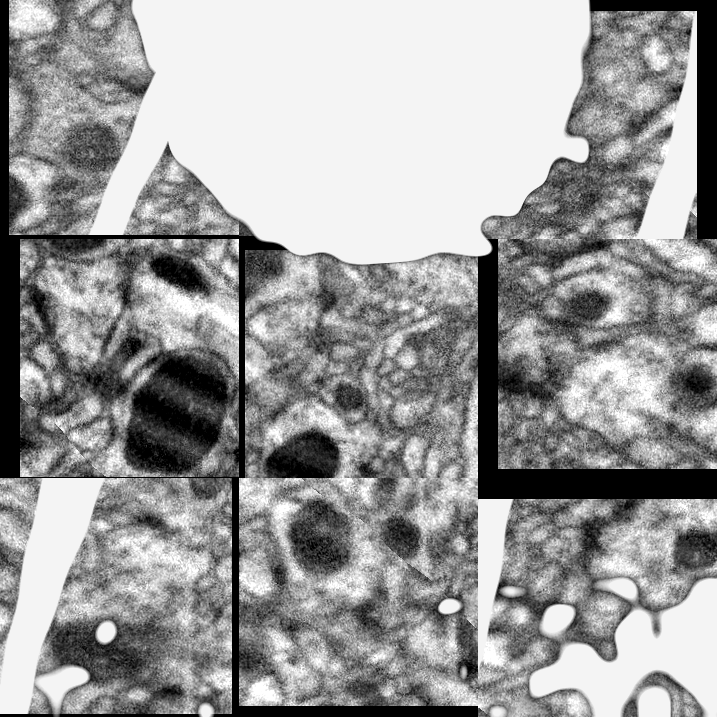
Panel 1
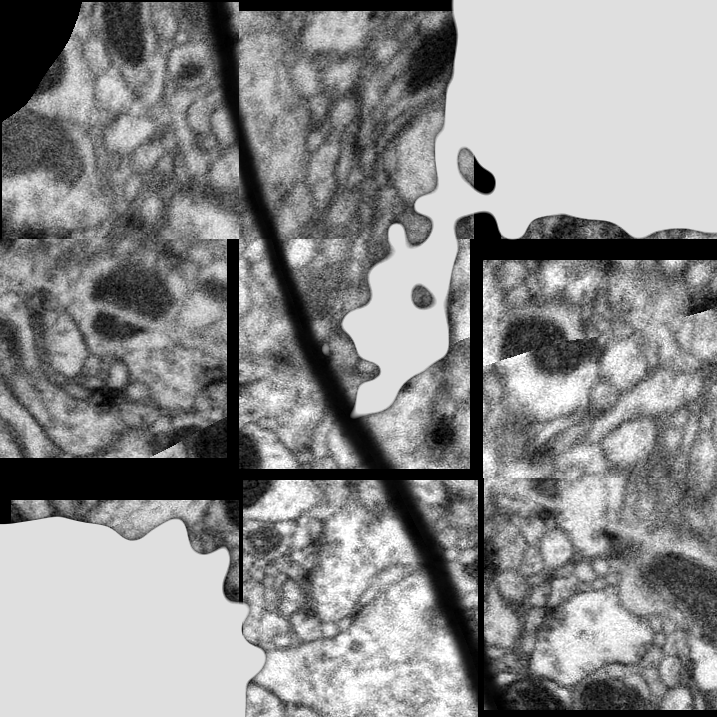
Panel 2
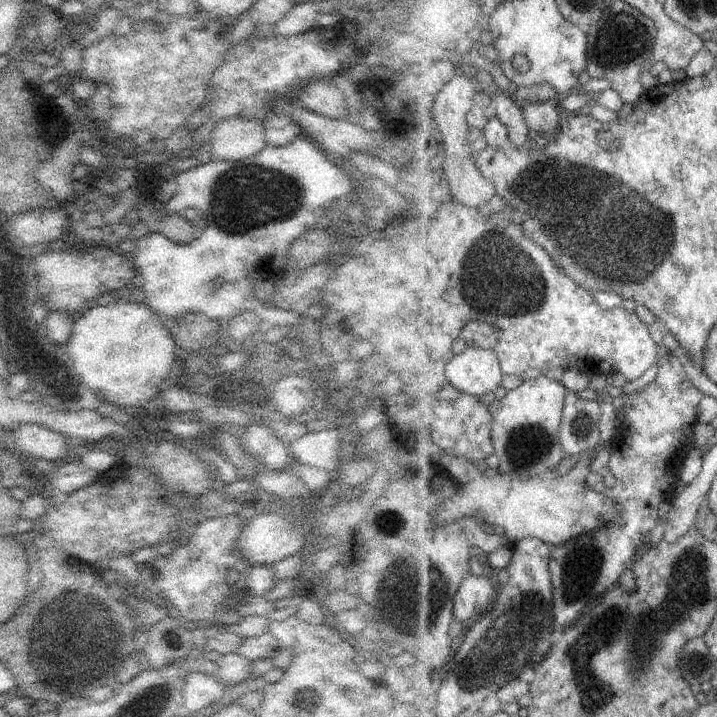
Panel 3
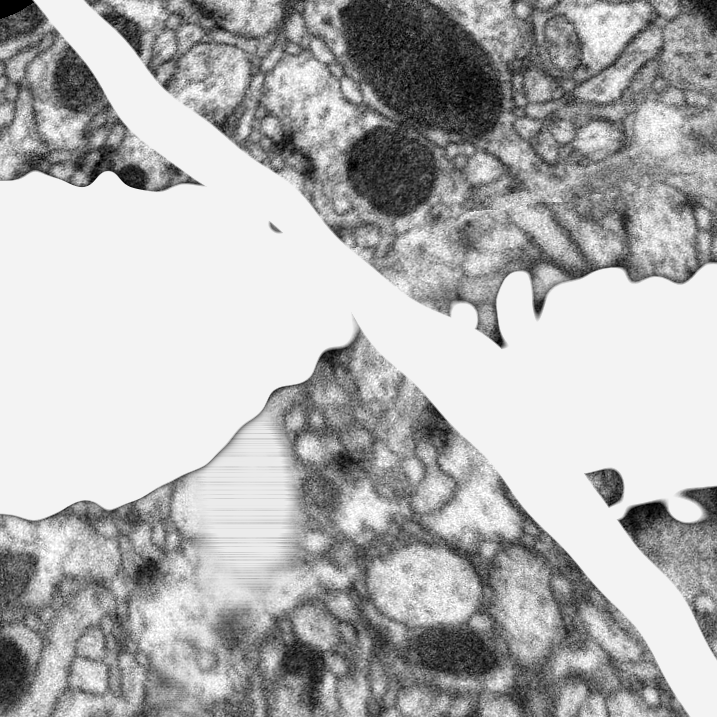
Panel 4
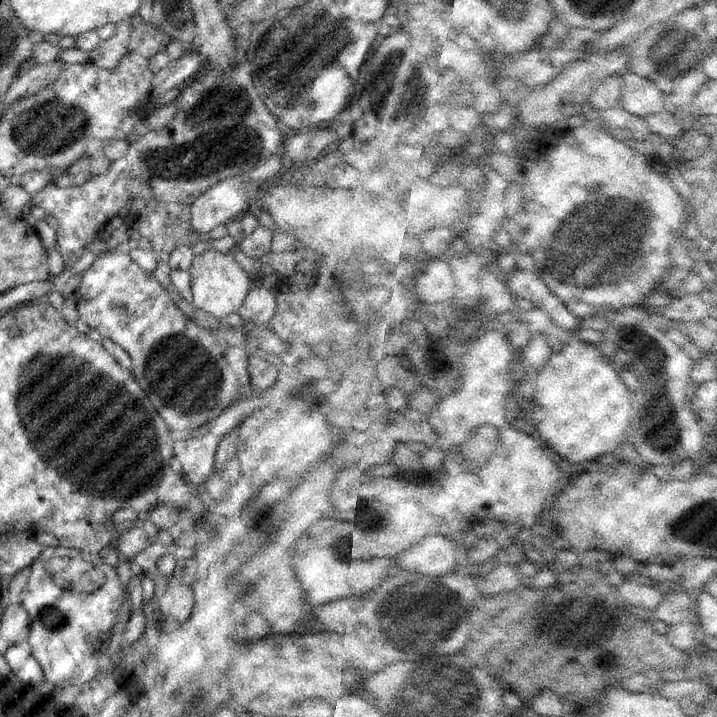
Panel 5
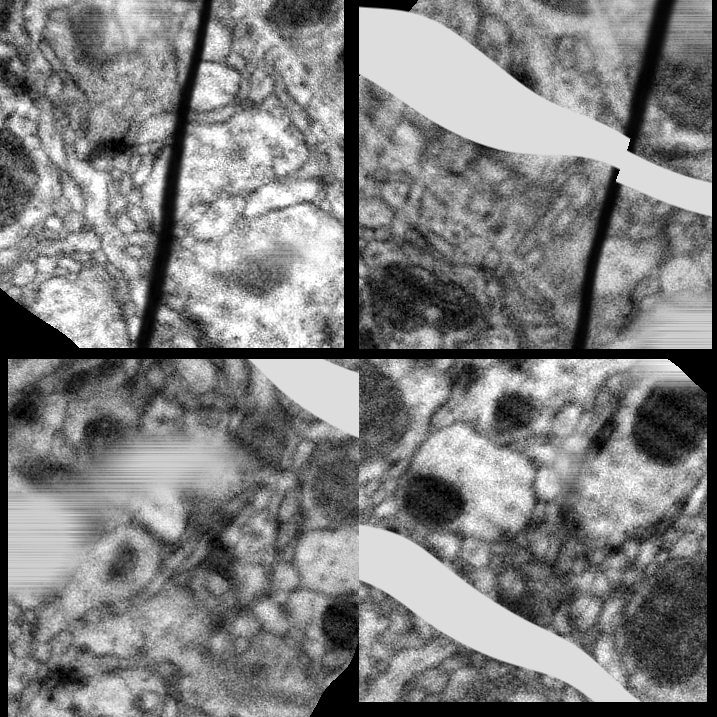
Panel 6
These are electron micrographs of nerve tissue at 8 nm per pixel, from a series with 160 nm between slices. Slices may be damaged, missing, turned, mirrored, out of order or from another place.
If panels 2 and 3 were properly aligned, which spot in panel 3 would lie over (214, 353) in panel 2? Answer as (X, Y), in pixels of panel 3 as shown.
(428, 481)

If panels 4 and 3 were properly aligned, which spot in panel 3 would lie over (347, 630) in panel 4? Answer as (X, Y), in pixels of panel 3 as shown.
(119, 452)

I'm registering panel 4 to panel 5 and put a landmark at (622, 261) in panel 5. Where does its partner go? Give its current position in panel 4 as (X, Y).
(261, 649)

